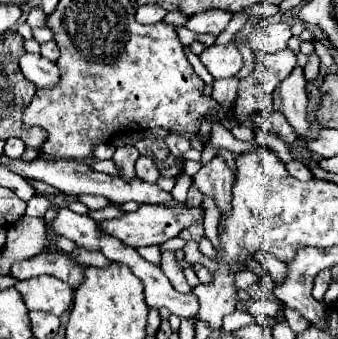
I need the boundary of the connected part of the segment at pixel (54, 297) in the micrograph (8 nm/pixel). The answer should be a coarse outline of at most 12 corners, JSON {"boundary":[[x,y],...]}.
{"boundary":[[56,276],[16,284],[28,310],[62,316],[74,290]]}

